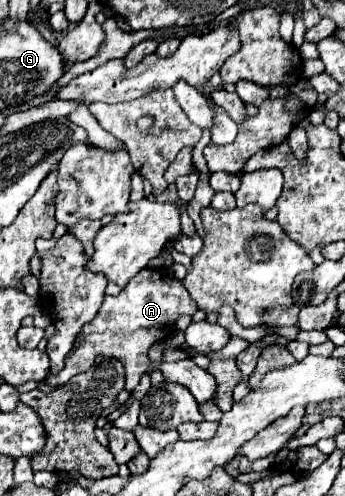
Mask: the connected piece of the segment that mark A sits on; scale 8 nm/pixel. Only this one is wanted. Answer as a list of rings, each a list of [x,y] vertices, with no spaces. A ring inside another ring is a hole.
[[[144,268],[144,270],[140,270],[140,274],[136,274],[136,278],[132,278],[128,282],[128,286],[120,292],[120,296],[104,298],[102,308],[98,310],[94,320],[88,322],[84,326],[84,332],[76,338],[74,350],[68,352],[64,368],[58,372],[50,372],[44,380],[44,384],[62,386],[72,376],[86,372],[94,364],[96,356],[104,354],[104,356],[112,356],[112,358],[118,358],[124,362],[126,390],[132,392],[136,388],[136,384],[140,382],[140,378],[144,376],[144,372],[148,370],[150,346],[158,340],[164,340],[168,334],[172,334],[176,330],[174,322],[180,314],[192,316],[196,310],[198,310],[196,302],[192,302],[188,290],[184,288],[184,284],[180,280],[176,280],[168,272]]]

